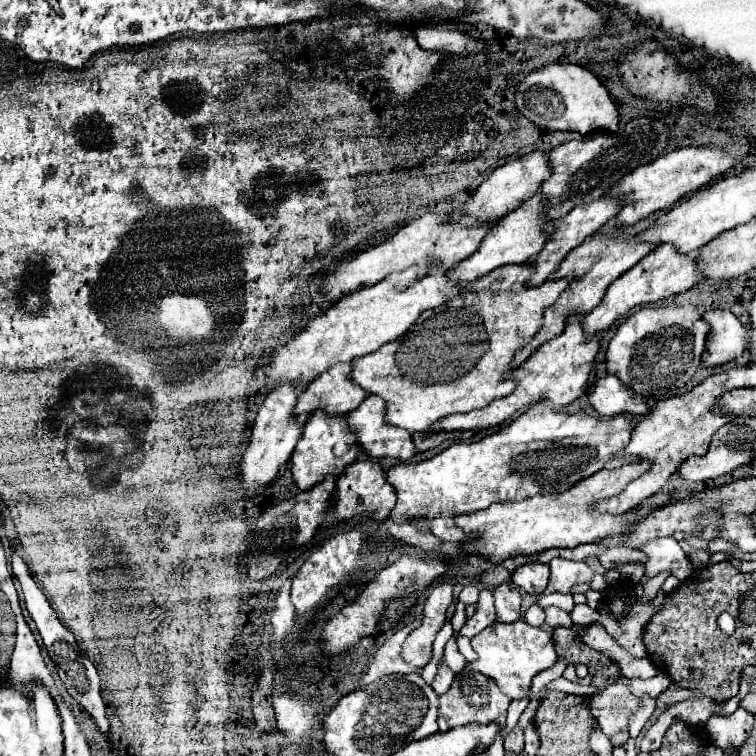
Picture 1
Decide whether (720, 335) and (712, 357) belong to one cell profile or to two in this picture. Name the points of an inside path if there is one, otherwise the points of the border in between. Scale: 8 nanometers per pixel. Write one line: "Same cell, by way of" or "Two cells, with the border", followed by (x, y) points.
Same cell, by way of (714, 357)

